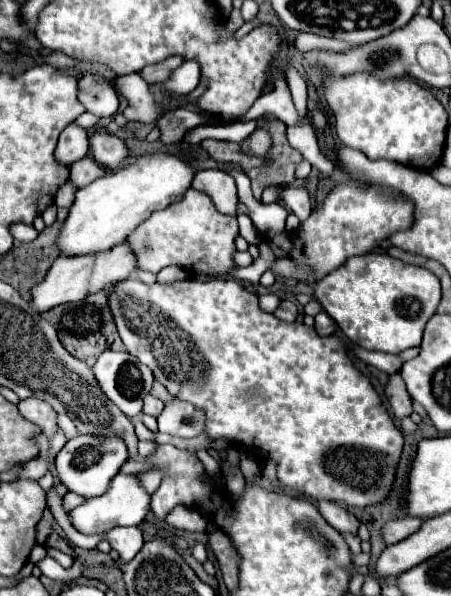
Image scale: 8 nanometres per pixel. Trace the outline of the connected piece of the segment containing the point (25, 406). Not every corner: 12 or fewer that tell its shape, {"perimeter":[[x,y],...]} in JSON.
{"perimeter":[[38,398],[20,400],[22,416],[40,424],[46,436],[58,428],[56,412]]}

